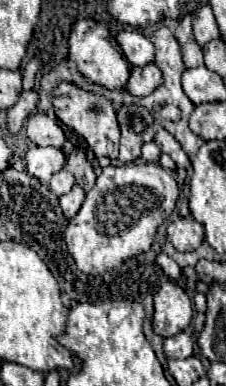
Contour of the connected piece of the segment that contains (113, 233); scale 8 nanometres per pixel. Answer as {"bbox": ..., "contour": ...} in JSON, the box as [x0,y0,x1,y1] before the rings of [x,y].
{"bbox":[65,163,177,275],"contour":[[[159,163],[109,165],[97,177],[77,217],[73,217],[65,229],[67,251],[75,259],[75,265],[87,275],[119,269],[123,261],[149,251],[157,227],[171,215],[177,199],[177,181]]]}

